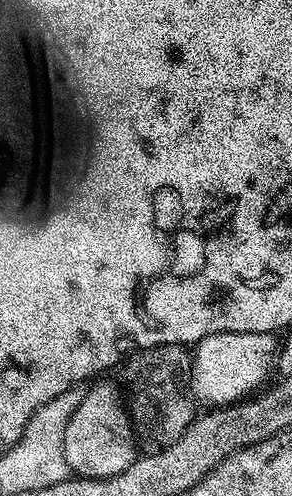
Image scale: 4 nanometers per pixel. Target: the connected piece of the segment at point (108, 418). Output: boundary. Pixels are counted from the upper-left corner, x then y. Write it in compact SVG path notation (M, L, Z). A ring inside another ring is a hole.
M109 379L98 380L84 390L83 403L75 407L75 415L71 415L71 423L67 424L63 435L65 461L79 477L113 477L116 473L122 473L139 456L139 437L126 398L122 390L120 393L111 382L105 380Z

